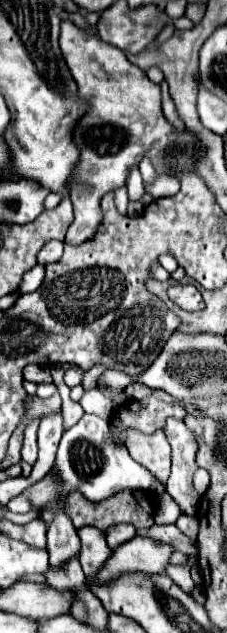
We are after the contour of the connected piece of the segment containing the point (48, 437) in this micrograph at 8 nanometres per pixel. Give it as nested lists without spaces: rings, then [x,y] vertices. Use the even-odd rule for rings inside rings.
[[[55,412],[55,414],[49,414],[49,416],[41,418],[41,426],[39,426],[39,432],[37,432],[39,458],[33,466],[31,476],[27,478],[29,486],[39,482],[53,468],[55,452],[57,452],[57,444],[61,440],[61,434],[63,434],[63,414],[61,412]]]

